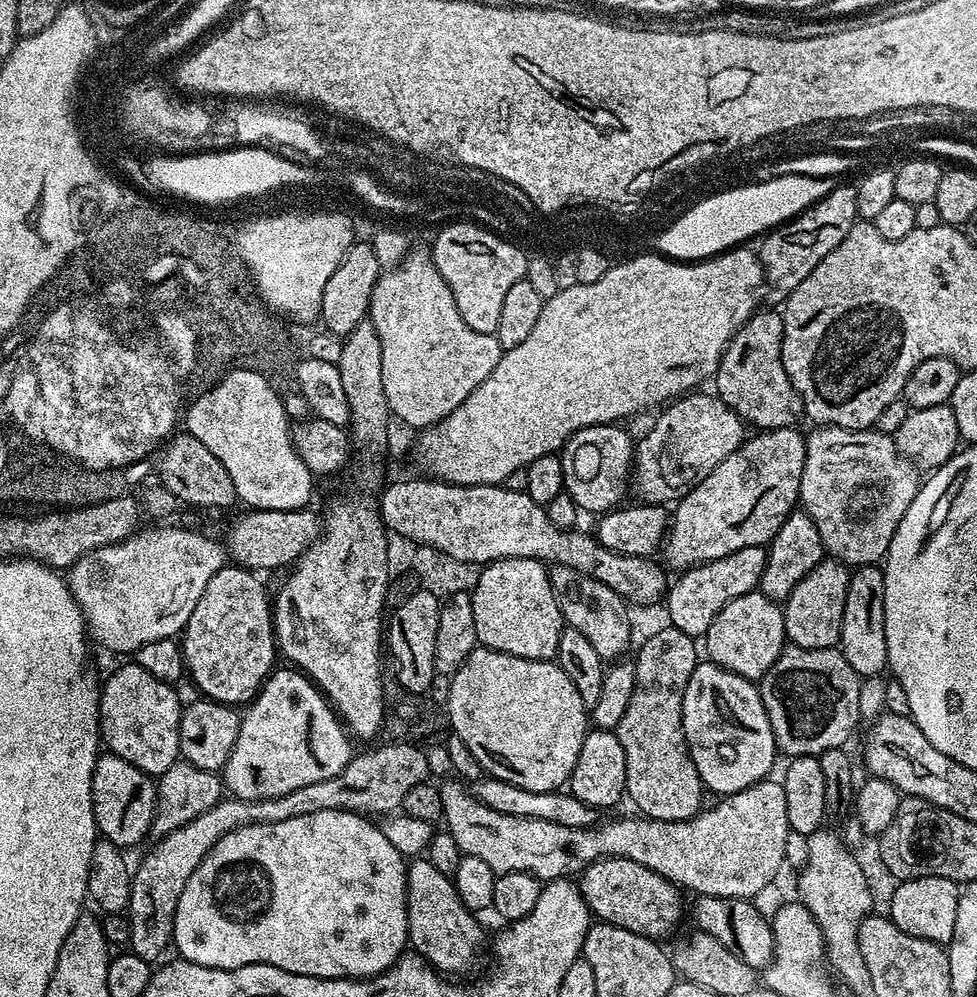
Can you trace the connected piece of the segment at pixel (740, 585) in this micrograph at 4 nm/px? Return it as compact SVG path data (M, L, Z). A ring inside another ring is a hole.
M746 546L716 561L708 561L696 567L681 571L677 580L671 581L666 593L668 600L668 620L671 627L682 630L682 634L693 638L702 638L708 632L710 622L734 598L759 589L762 570L768 561L767 551L763 547Z

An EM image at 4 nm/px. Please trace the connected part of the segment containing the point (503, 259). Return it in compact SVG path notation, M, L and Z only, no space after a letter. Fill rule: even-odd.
M448 222L440 229L430 255L438 274L442 274L446 286L450 286L450 294L454 294L462 322L466 322L470 330L478 330L478 334L495 334L506 294L510 286L514 286L514 280L525 279L528 264L513 244L507 244L502 236L479 223Z

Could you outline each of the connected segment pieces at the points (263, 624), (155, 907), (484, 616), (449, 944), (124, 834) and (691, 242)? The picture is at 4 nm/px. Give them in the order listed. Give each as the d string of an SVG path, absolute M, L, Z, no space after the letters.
M226 566L206 582L194 614L182 633L182 647L187 675L201 688L203 695L219 704L244 706L256 699L260 687L268 679L278 660L278 645L274 631L274 608L270 603L270 592L264 589L255 571L243 566Z
M387 743L368 748L365 752L357 751L342 774L334 774L334 778L310 782L310 786L302 786L299 790L290 790L290 794L265 800L222 798L210 806L206 814L198 814L198 818L186 822L186 826L178 826L178 830L159 837L156 845L141 858L140 865L136 864L131 873L132 889L126 909L130 926L130 951L149 962L161 959L159 956L172 944L178 898L182 898L182 890L186 890L186 882L190 882L190 874L198 870L202 858L206 858L206 854L210 854L212 847L226 834L247 824L284 822L286 818L294 818L298 814L318 814L318 810L388 814L399 809L406 794L429 779L428 760L420 749L423 747L415 743Z
M510 558L485 564L479 572L480 577L476 580L476 589L471 589L470 592L474 606L477 645L481 648L498 650L502 654L514 654L518 658L555 661L558 640L562 638L566 625L554 590L548 581L548 568L539 560Z
M416 858L408 864L408 942L411 951L415 955L424 957L437 972L443 974L448 978L464 978L467 972L472 972L476 968L476 963L480 960L480 947L484 944L484 928L479 924L477 913L474 913L468 909L462 902L462 898L458 898L458 890L452 885L452 878L446 874L442 874L442 870L438 870L434 866L430 866L430 862L427 858Z
M105 751L94 766L92 801L96 827L103 839L123 850L149 839L156 813L156 780L138 770L138 766L130 766L126 758Z
M784 176L706 196L668 225L668 236L660 240L660 248L664 248L661 256L667 256L672 248L708 248L708 240L716 240L716 244L720 244L720 251L726 252L729 248L748 242L751 236L759 237L791 221L837 186L837 181L831 176Z

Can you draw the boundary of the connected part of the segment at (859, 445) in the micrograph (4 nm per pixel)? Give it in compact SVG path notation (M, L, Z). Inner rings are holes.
M816 426L813 429L806 436L799 503L818 526L824 547L833 557L849 566L879 565L888 555L898 522L902 522L906 510L910 510L910 502L914 502L918 494L922 476L916 473L912 465L915 463L892 441L895 439L889 433L875 430L855 432L831 426Z

